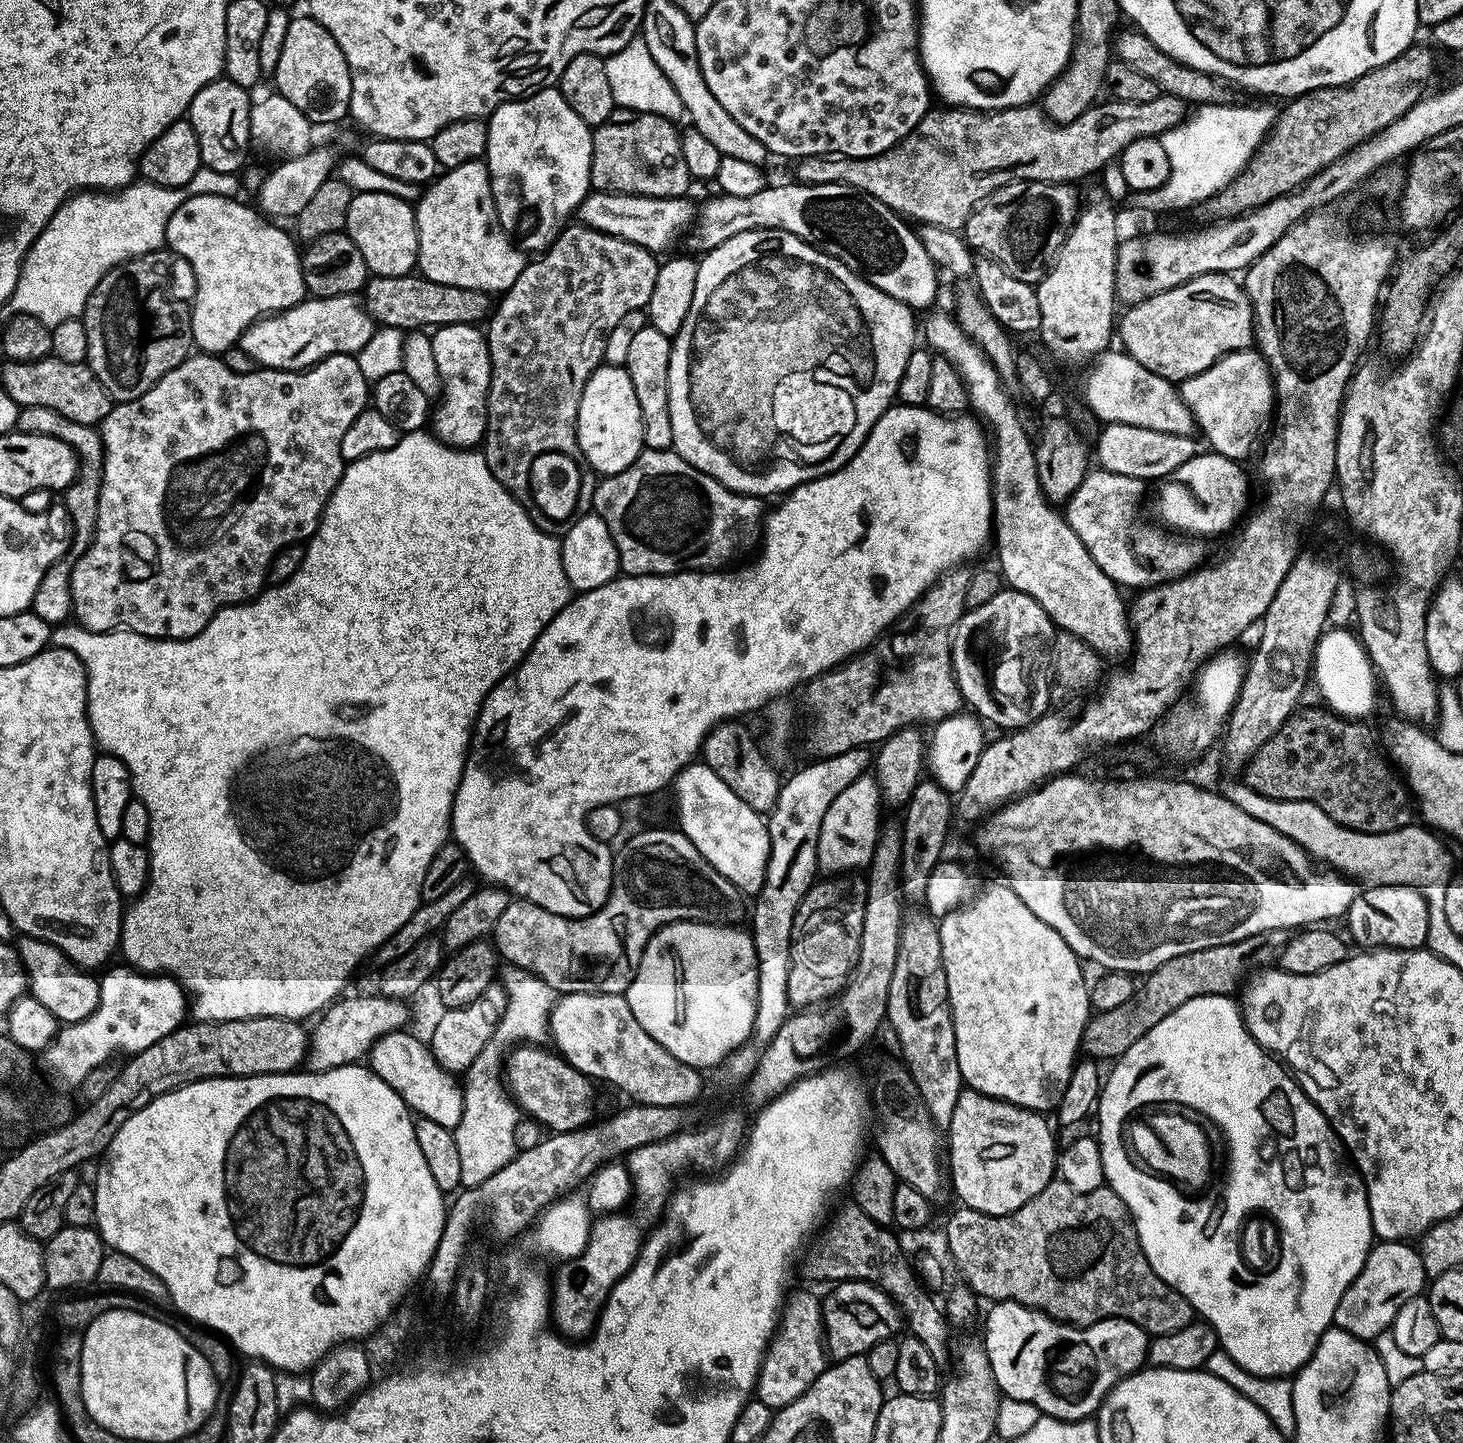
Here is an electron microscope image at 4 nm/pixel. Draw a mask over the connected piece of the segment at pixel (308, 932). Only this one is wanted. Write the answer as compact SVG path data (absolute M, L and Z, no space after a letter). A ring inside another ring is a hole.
M431 431L406 432L401 435L399 442L390 446L390 450L375 452L351 461L345 467L338 486L328 499L328 505L320 515L320 524L312 539L307 541L302 566L286 582L275 586L265 587L260 595L243 604L227 604L218 609L212 616L212 621L196 636L189 640L157 640L154 636L143 636L137 632L117 630L115 632L92 632L82 628L75 622L65 623L53 631L51 643L58 648L65 648L83 662L88 671L88 721L92 727L92 738L95 747L101 753L117 756L132 775L132 791L135 799L141 800L150 810L150 834L148 835L148 885L139 896L127 905L120 922L119 951L129 965L138 972L149 974L167 974L180 982L185 993L190 994L190 1012L197 1021L241 1020L255 1016L281 1016L291 1020L303 1021L304 1016L315 1017L323 1013L329 1004L333 1003L345 991L344 983L352 976L352 971L371 957L382 942L390 938L414 914L414 910L422 902L420 887L422 878L426 878L426 866L438 854L440 847L449 839L452 826L452 803L454 794L460 785L464 760L468 757L468 745L472 742L472 730L476 723L476 715L490 690L503 676L509 675L516 665L523 660L524 655L532 649L533 642L542 634L542 630L563 610L568 601L573 599L574 589L566 578L566 570L562 566L561 541L553 533L542 531L532 521L527 510L516 501L505 488L500 485L498 478L490 474L486 466L483 451L466 448L451 448L436 439Z

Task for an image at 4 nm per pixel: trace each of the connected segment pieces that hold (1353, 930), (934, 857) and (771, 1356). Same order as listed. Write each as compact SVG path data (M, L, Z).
M1373 884L1357 891L1354 902L1350 902L1347 935L1360 943L1364 950L1374 948L1422 948L1428 943L1430 916L1424 896L1414 888L1406 886L1382 886Z
M924 778L917 784L914 794L910 794L902 815L900 891L905 901L920 902L925 899L928 891L930 874L941 863L943 856L940 855L943 854L944 843L948 840L948 827L954 821L954 800L941 784L931 778Z
M796 1292L785 1299L782 1319L764 1352L764 1362L756 1378L755 1399L766 1402L773 1410L790 1406L823 1374L826 1367L826 1337L824 1335L824 1305L812 1292Z

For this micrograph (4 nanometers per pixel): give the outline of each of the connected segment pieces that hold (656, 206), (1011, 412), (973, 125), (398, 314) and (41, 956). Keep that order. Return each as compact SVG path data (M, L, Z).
M589 191L589 194L578 209L579 223L588 224L602 234L610 234L614 238L626 238L626 242L634 242L654 254L661 254L680 235L693 227L698 216L698 208L688 198L671 196L635 196L621 192Z
M933 311L928 321L923 321L922 324L922 336L924 336L928 341L926 341L927 347L931 349L933 353L945 356L946 359L956 367L958 374L964 379L964 385L968 391L968 403L970 405L971 411L975 413L977 417L986 425L987 431L990 433L990 463L992 465L992 523L994 525L994 548L996 544L996 556L1000 559L1000 564L998 563L998 571L1002 577L1003 583L1014 589L1016 592L1024 592L1030 598L1034 598L1034 602L1038 602L1038 606L1042 606L1042 610L1046 610L1048 619L1052 621L1053 625L1057 629L1074 634L1078 638L1082 638L1086 643L1090 645L1095 652L1099 652L1101 657L1108 658L1108 656L1120 656L1124 651L1127 653L1129 649L1133 647L1134 636L1130 631L1130 616L1126 611L1126 600L1124 600L1120 595L1122 595L1121 589L1116 583L1098 566L1098 562L1094 562L1094 558L1090 558L1090 550L1086 550L1086 546L1082 546L1082 538L1078 538L1078 534L1074 534L1074 530L1068 525L1067 520L1064 519L1063 515L1053 505L1049 504L1048 499L1042 494L1042 488L1038 482L1038 470L1036 469L1036 449L1034 447L1033 437L1030 435L1028 437L1028 432L1024 429L1024 424L1020 421L1020 416L1016 413L1016 408L1012 405L1012 400L1008 397L1008 392L1006 389L1005 381L1000 379L998 373L996 373L996 368L988 361L988 357L984 355L984 351L971 340L968 335L960 329L960 324L957 322L955 315L949 314L948 316L944 312Z
M1163 94L1158 98L1154 98L1151 102L1122 102L1121 100L1108 98L1103 102L1093 104L1092 107L1086 110L1086 114L1074 118L1074 122L1058 125L1056 125L1054 121L1049 120L1043 107L1040 106L1003 108L997 112L965 110L955 106L939 107L940 108L936 108L936 106L929 107L928 112L918 122L918 126L914 126L914 130L910 130L910 134L906 138L902 138L893 148L877 156L801 156L795 161L795 179L802 184L845 184L846 186L854 186L858 190L862 190L866 194L878 198L878 202L882 202L887 208L891 208L892 211L901 218L907 218L909 221L916 220L915 222L919 222L920 224L960 230L963 229L964 223L970 218L970 214L973 210L975 210L987 196L994 194L994 190L998 190L1002 186L1006 186L1007 184L1019 184L1021 182L1030 184L1067 184L1069 182L1077 182L1076 180L1082 179L1083 176L1088 176L1091 172L1096 172L1099 168L1106 167L1111 160L1113 163L1113 161L1119 157L1120 153L1126 150L1126 146L1130 146L1130 142L1134 142L1138 138L1150 138L1151 136L1158 138L1163 132L1168 132L1171 128L1176 128L1180 124L1183 124L1186 119L1186 105L1184 100L1182 98L1174 98L1173 96L1166 96Z
M419 274L372 276L362 289L362 303L364 309L371 314L377 325L405 330L435 330L444 328L448 324L479 325L489 319L494 308L494 300L489 293L482 290L466 290L462 286L442 286L442 282L430 282Z
M21 935L19 939L18 951L24 972L28 976L30 995L38 998L38 1002L42 1002L42 1006L46 1006L46 1010L50 1010L50 1014L54 1014L61 1025L73 1024L89 1016L98 1004L99 979L91 971L73 964L53 944L26 935Z

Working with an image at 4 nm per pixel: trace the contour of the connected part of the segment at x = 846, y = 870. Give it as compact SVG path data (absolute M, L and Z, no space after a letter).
M865 774L850 782L850 786L846 786L846 790L842 790L842 794L830 802L830 810L826 810L826 818L822 818L818 834L816 866L821 873L852 874L867 869L882 827L880 808L880 787L876 785L875 775L872 774Z

